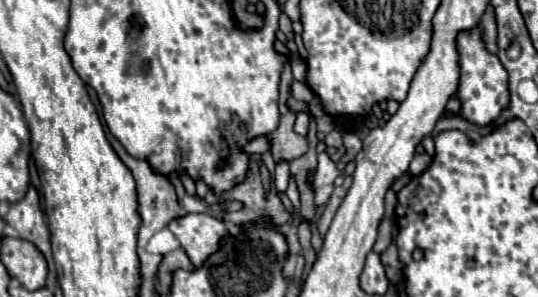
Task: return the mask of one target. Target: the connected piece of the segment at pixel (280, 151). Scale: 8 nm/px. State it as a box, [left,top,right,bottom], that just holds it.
[270,111,308,161]

